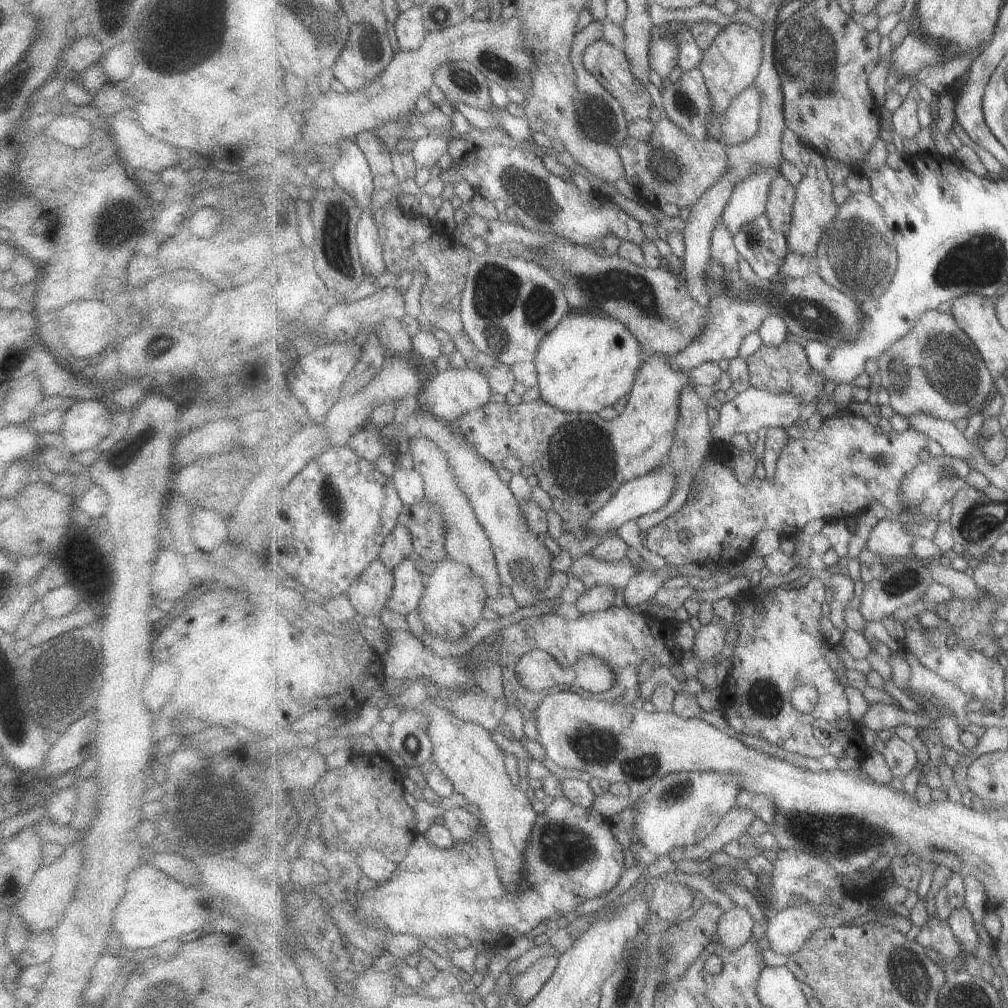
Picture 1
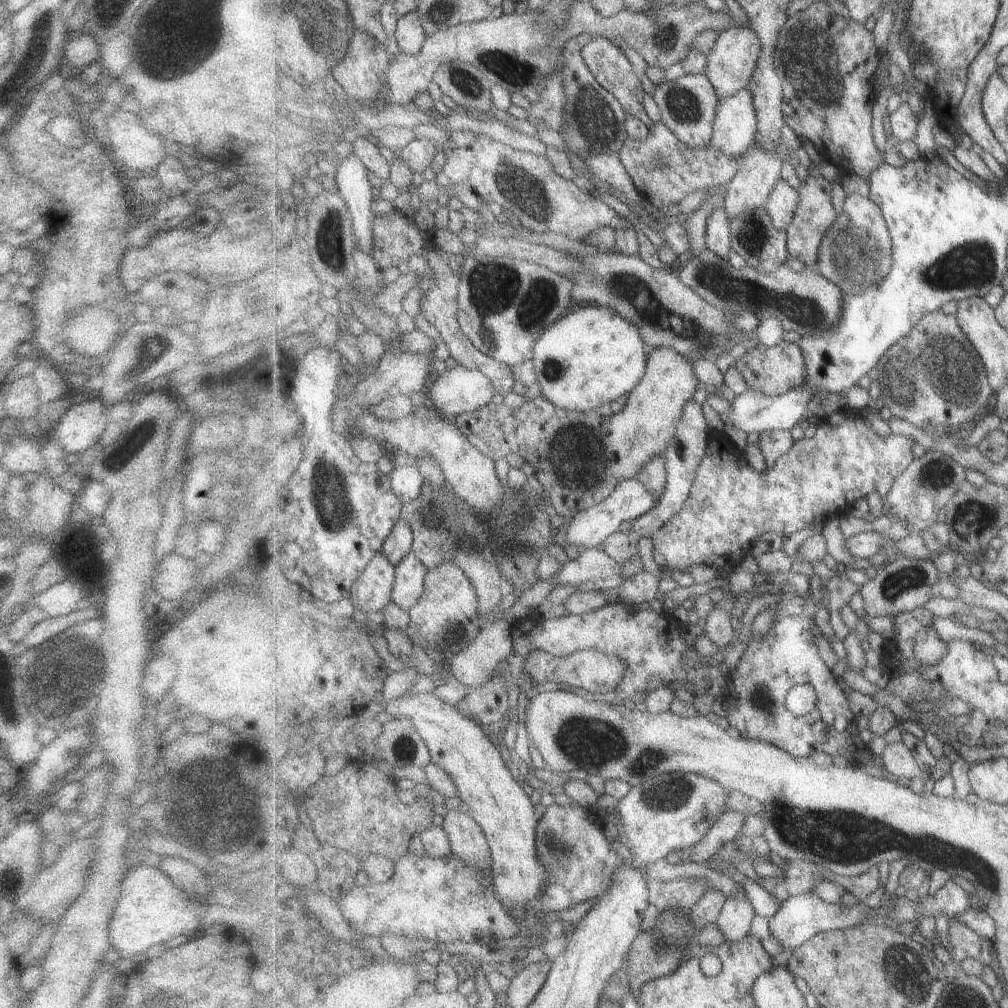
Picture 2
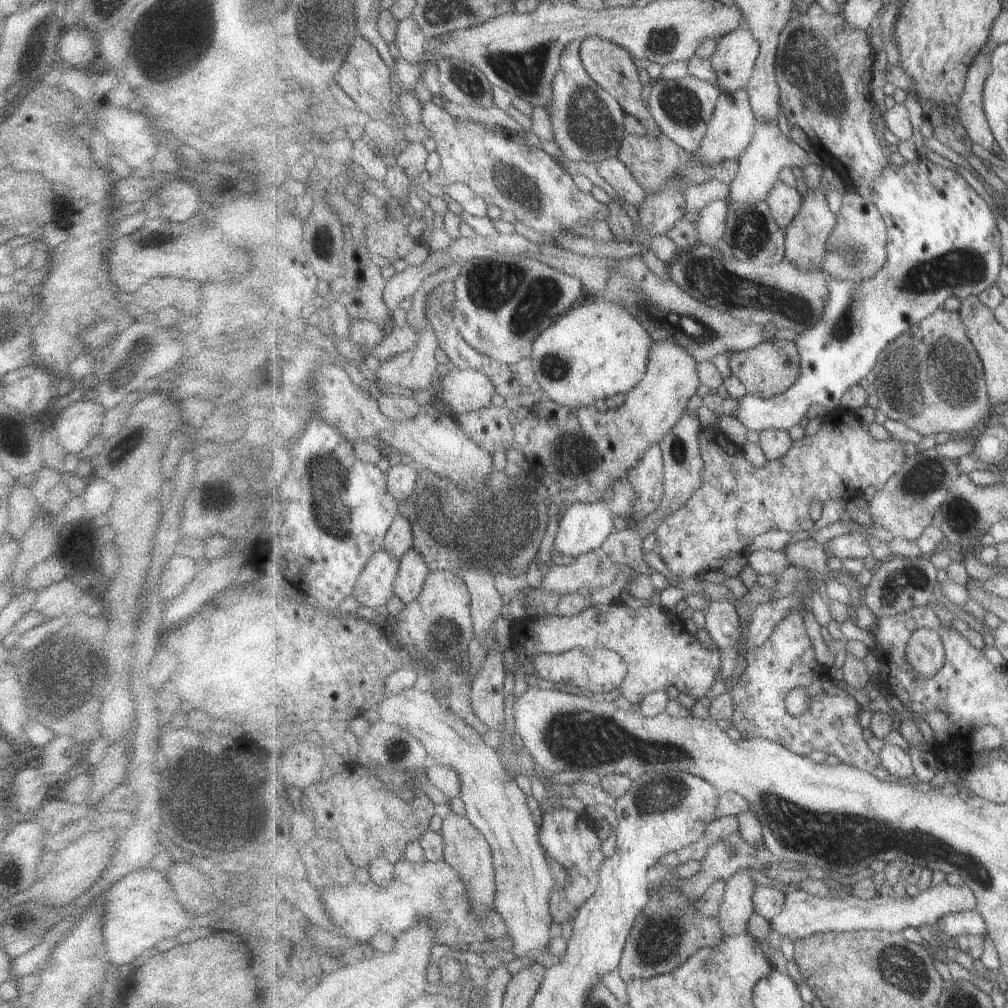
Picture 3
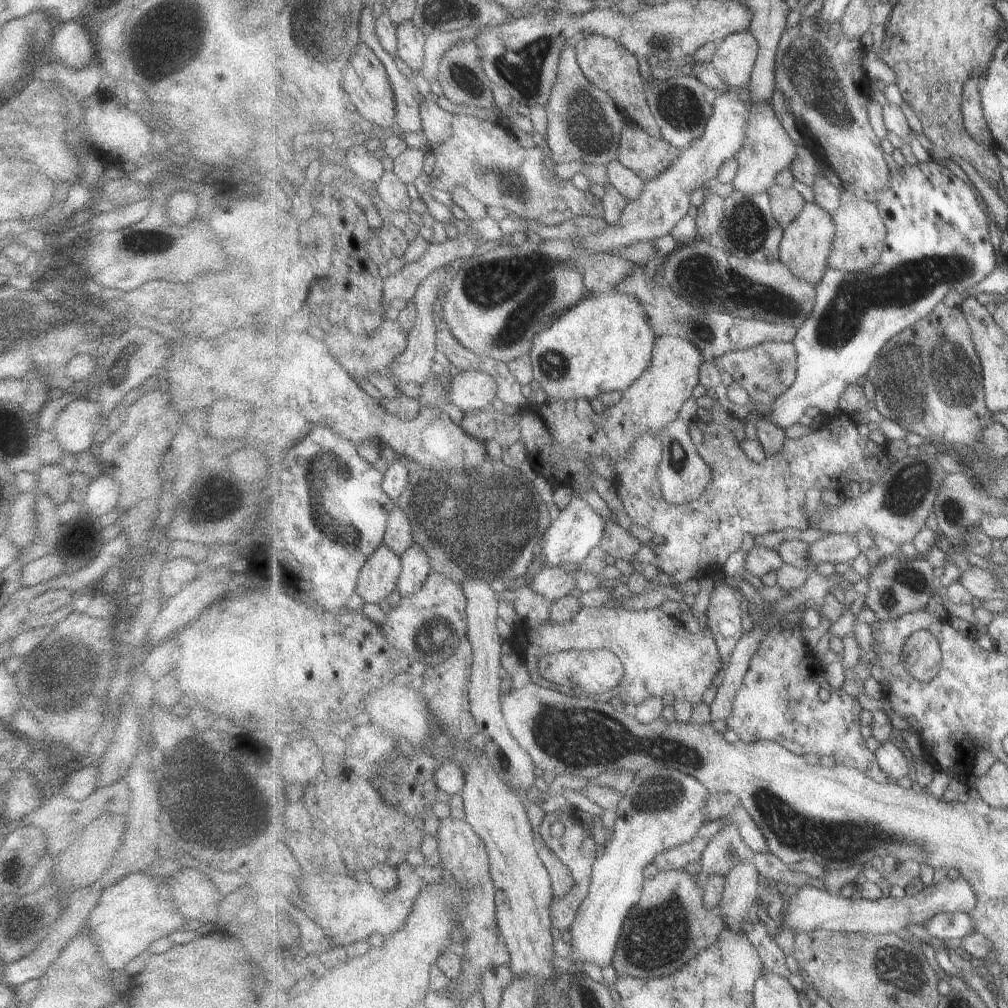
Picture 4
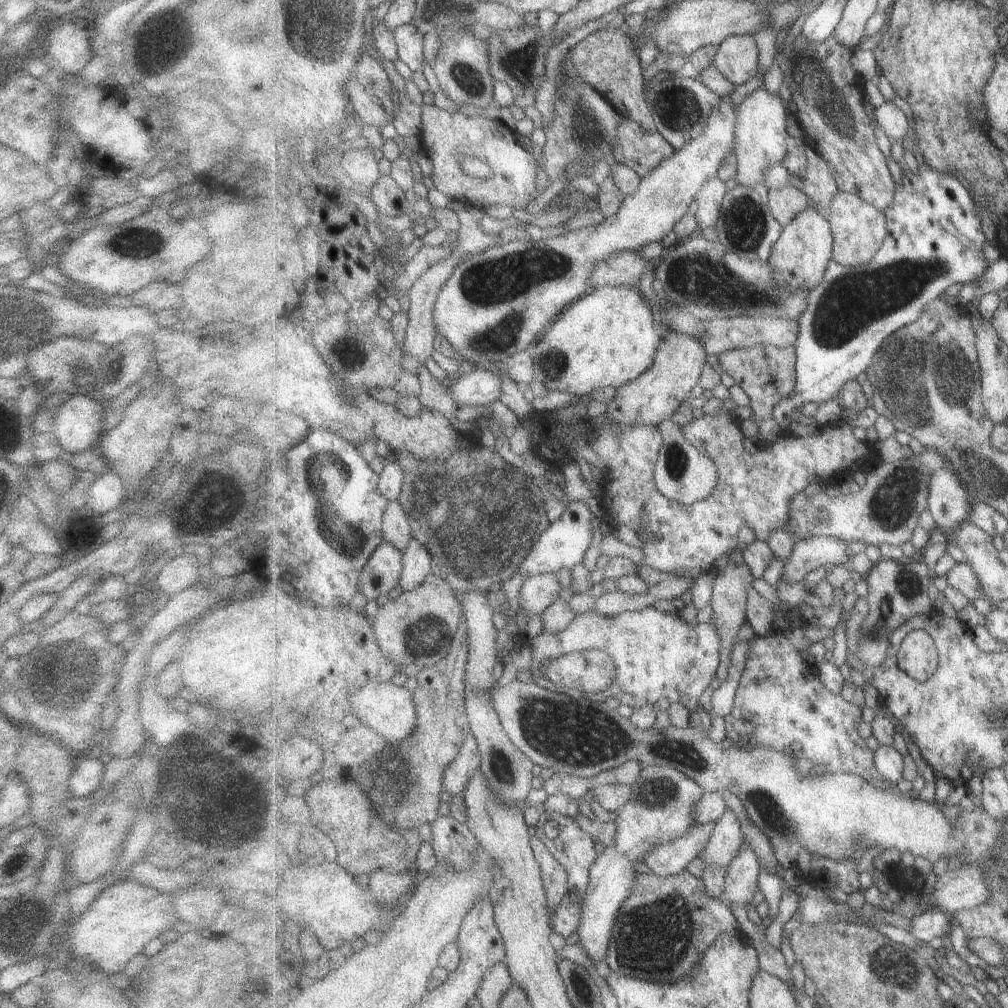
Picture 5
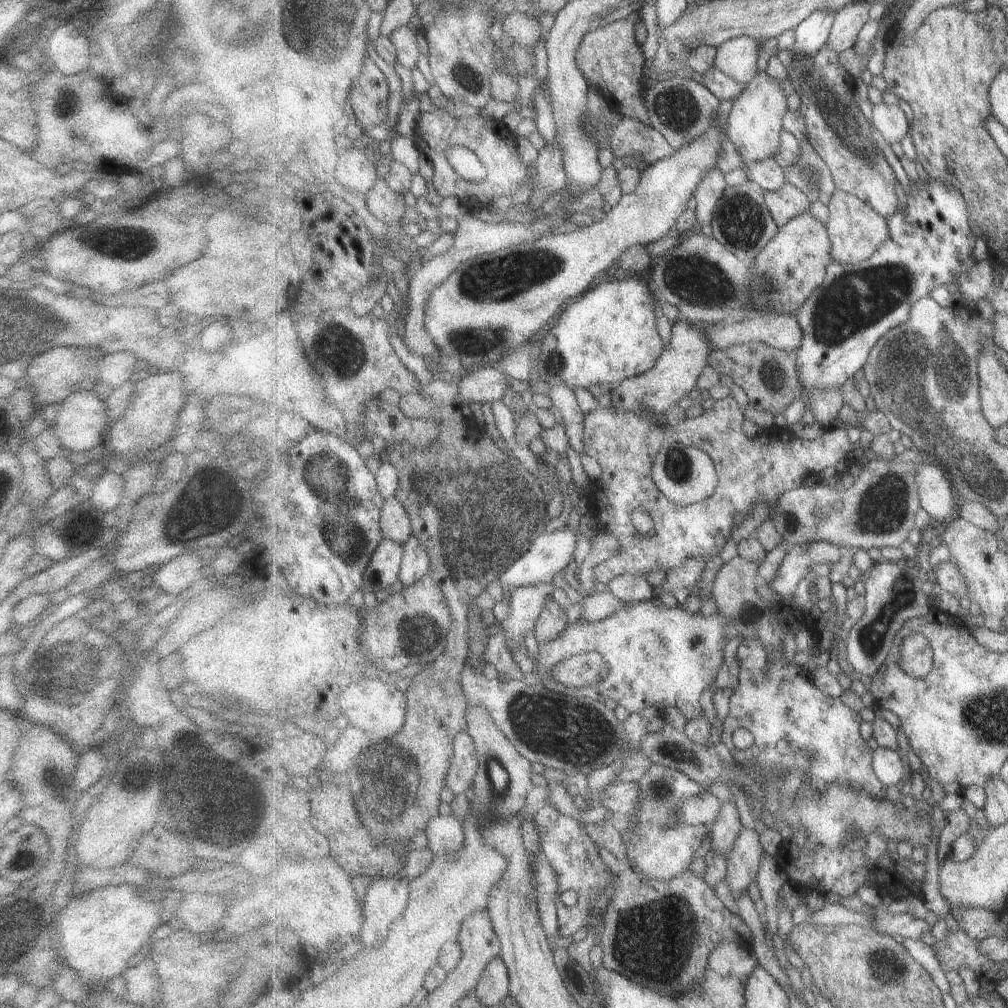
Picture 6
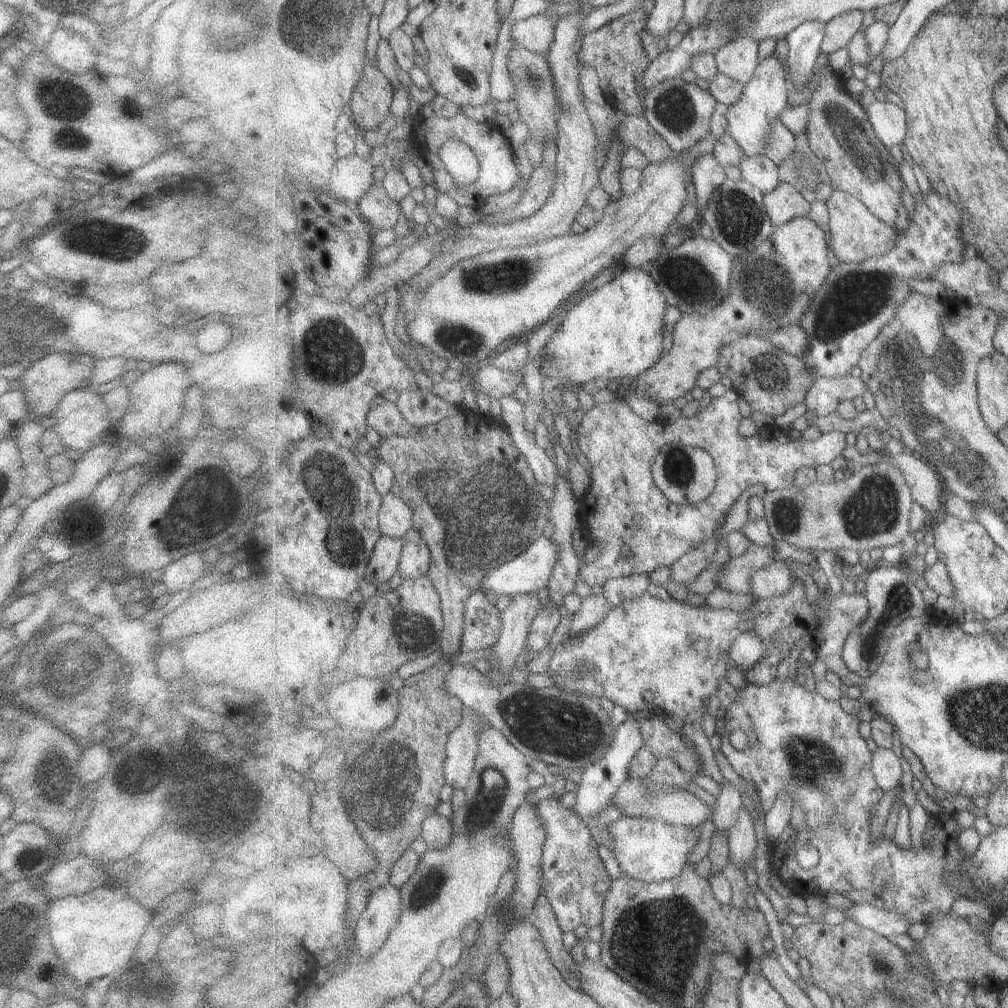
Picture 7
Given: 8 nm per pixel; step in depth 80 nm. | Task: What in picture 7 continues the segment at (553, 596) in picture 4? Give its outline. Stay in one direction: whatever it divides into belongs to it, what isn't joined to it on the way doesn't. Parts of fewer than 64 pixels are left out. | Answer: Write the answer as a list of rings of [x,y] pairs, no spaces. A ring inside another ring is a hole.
[[[521,593],[510,598],[503,614],[503,634],[493,646],[491,680],[494,685],[503,685],[503,676],[517,665],[519,655],[527,648],[528,636],[536,616],[541,612],[541,599],[537,593]]]

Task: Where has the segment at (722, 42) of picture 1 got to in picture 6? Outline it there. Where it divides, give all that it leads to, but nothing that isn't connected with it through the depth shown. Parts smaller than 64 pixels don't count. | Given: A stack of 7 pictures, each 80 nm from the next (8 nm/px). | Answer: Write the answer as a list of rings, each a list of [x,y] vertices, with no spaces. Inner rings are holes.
[[[733,37],[718,46],[714,67],[737,82],[749,84],[758,75],[760,43],[753,37]]]

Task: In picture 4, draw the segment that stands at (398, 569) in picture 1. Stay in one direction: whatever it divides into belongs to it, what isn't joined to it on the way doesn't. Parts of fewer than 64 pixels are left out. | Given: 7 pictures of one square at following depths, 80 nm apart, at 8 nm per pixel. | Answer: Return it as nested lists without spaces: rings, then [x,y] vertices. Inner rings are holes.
[[[415,542],[401,557],[402,573],[398,578],[397,589],[402,597],[409,597],[423,588],[432,572],[432,564],[426,550]]]

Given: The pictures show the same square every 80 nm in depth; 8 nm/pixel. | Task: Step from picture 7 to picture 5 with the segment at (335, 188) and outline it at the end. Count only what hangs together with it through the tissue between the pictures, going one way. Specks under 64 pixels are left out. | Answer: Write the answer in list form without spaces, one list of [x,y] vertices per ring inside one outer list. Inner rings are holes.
[[[349,143],[349,152],[345,154],[343,158],[343,168],[347,170],[347,174],[357,182],[357,184],[365,184],[365,186],[375,186],[377,180],[381,178],[381,170],[379,170],[379,161],[374,151],[370,146],[359,148],[357,150],[350,150]]]

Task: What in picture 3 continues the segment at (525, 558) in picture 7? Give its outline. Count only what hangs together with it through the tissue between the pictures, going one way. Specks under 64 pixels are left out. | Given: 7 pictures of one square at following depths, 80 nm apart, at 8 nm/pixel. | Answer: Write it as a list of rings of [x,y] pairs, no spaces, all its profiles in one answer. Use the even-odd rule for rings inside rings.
[[[622,478],[614,484],[610,499],[596,503],[573,503],[559,521],[553,541],[553,550],[556,549],[564,555],[576,559],[582,554],[598,549],[610,537],[610,534],[615,532],[615,518],[617,516],[630,523],[636,520],[634,516],[635,501],[638,501],[636,488],[626,478]]]

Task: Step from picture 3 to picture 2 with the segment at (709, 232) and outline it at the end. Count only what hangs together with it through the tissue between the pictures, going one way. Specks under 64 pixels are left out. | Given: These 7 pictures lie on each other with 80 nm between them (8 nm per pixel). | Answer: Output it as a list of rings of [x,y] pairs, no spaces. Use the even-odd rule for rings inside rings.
[[[718,207],[711,215],[706,236],[708,248],[720,257],[729,256],[732,248],[730,218],[726,208]]]

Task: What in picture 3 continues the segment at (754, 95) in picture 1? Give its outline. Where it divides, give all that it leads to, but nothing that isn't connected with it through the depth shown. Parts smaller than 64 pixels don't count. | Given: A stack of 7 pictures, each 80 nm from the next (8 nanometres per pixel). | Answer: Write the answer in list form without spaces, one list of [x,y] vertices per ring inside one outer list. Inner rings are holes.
[[[746,88],[730,93],[723,91],[717,101],[715,112],[709,121],[708,131],[701,146],[691,153],[692,161],[704,165],[715,165],[719,161],[738,159],[751,144],[758,123],[759,120],[754,115],[750,94]]]

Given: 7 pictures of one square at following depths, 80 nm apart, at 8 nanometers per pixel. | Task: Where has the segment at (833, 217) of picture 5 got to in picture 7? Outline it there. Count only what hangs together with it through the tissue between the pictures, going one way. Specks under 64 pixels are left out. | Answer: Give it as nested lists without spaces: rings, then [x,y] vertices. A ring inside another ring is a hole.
[[[834,188],[827,200],[829,210],[829,247],[841,263],[860,263],[869,257],[882,257],[896,245],[898,233],[893,226],[874,215],[859,197]]]

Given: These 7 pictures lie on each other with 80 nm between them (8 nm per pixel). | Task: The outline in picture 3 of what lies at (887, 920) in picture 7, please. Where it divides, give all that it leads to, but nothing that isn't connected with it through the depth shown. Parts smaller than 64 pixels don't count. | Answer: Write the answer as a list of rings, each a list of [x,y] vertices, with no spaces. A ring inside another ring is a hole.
[[[975,908],[970,911],[963,911],[962,913],[946,914],[941,917],[931,928],[936,933],[937,928],[945,932],[950,940],[957,935],[987,935],[988,928],[986,927],[986,920],[979,914]]]

